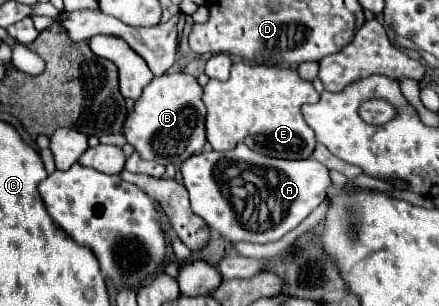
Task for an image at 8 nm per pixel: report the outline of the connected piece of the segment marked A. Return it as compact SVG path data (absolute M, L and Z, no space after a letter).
M244 144L224 152L210 150L190 156L182 164L182 178L190 192L192 210L204 218L210 230L232 244L280 240L324 202L326 188L330 186L328 168L314 158L268 158Z

